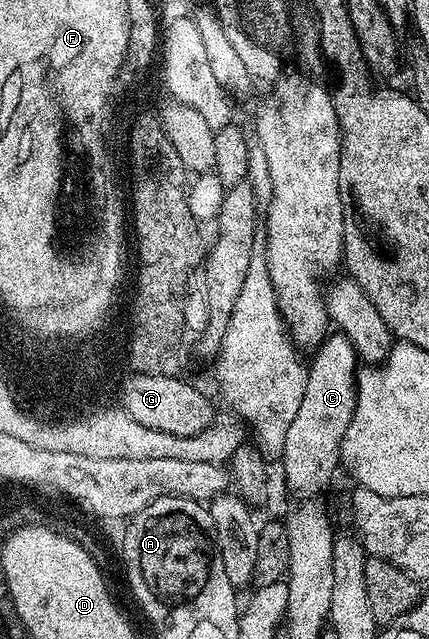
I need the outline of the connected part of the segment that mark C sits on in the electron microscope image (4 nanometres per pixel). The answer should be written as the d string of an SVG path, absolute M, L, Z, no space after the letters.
M343 334L326 335L312 353L313 365L308 365L307 386L303 390L303 403L285 435L285 449L281 458L291 464L290 479L301 487L301 494L312 494L309 486L325 484L337 472L342 463L341 443L357 405L357 373L359 357L353 342Z

